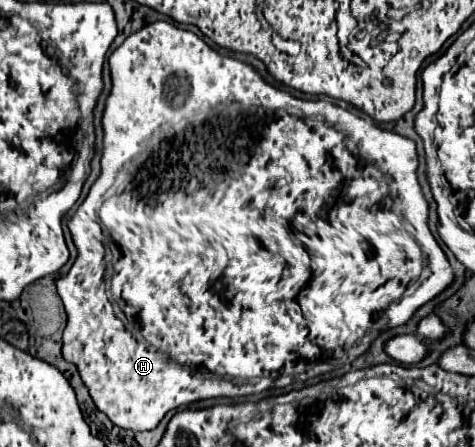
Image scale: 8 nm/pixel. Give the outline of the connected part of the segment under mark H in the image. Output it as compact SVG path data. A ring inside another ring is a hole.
M156 21L142 27L138 33L132 33L118 49L112 51L108 63L112 89L106 97L106 107L102 115L102 171L100 177L92 183L86 201L78 207L72 221L68 223L72 241L78 249L78 257L70 271L56 281L56 291L60 291L58 295L68 315L68 323L62 333L62 357L78 367L78 373L88 387L92 401L114 425L130 431L152 431L158 427L168 411L192 405L208 397L260 394L274 386L282 389L290 385L290 377L296 375L304 382L309 377L322 375L322 371L334 371L344 361L352 361L364 355L372 341L380 335L380 331L408 323L422 305L438 297L454 283L454 269L428 227L430 205L424 199L418 181L418 155L416 143L412 139L392 131L384 131L376 127L370 119L364 119L344 107L336 107L330 101L306 103L302 99L294 99L286 91L266 83L256 67L234 57L220 55L192 31L180 29L168 21ZM102 235L108 237L108 245L114 247L112 269L116 273L110 277L112 297L122 307L126 317L138 321L142 339L148 345L138 345L134 335L126 331L126 325L116 319L114 309L110 309L110 299L106 301L106 265L105 254L102 253ZM126 291L130 293L130 299L124 299ZM196 369L204 371L204 375L200 373L194 379ZM272 373L278 373L279 376L273 379Z

